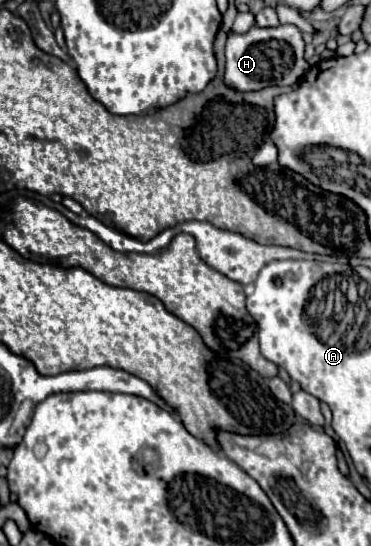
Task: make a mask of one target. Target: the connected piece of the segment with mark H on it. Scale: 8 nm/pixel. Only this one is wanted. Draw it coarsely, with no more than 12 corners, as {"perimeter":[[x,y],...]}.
{"perimeter":[[294,25],[228,33],[226,83],[294,85],[310,69]]}

